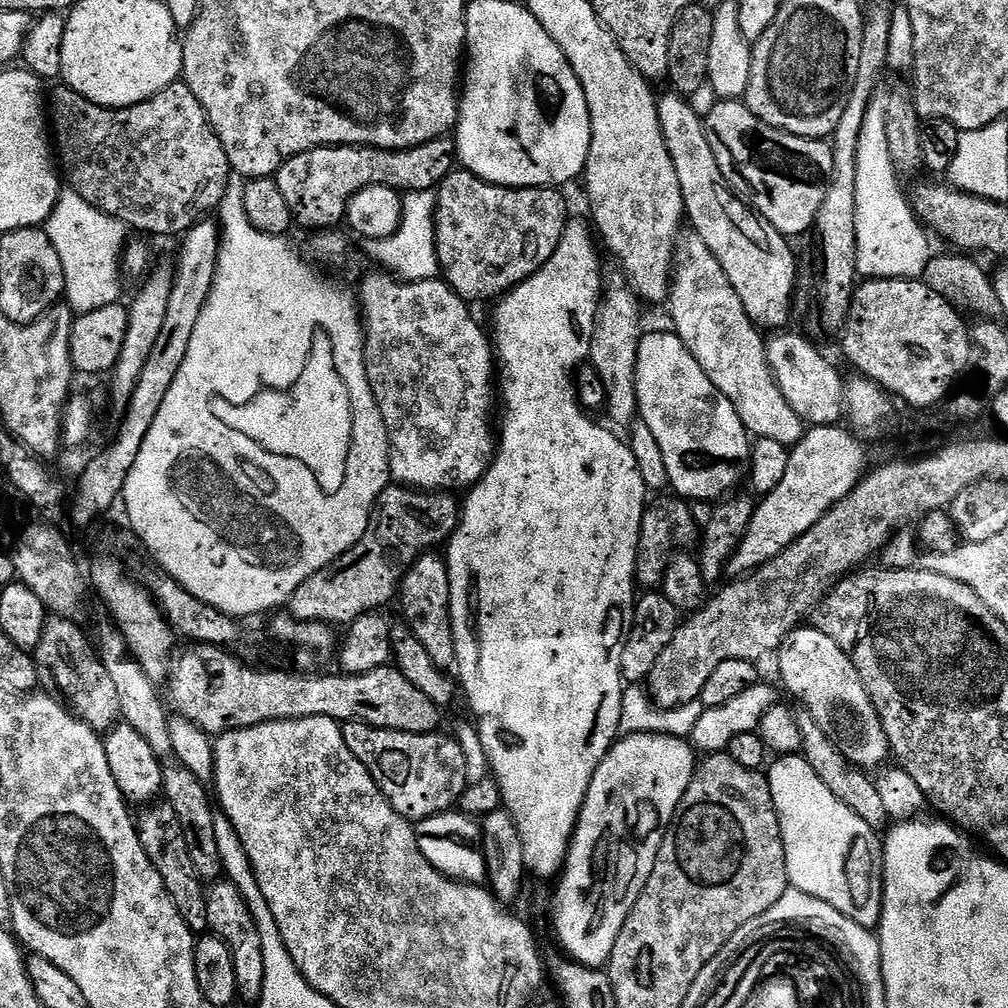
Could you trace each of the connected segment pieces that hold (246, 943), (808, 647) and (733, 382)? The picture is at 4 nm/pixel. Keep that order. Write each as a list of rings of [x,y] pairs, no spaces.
[[[227,878],[213,883],[206,892],[206,918],[211,935],[218,937],[232,952],[234,976],[237,979],[236,994],[242,1001],[259,1001],[262,990],[262,938],[258,938],[258,926],[250,914],[250,906],[238,894],[238,886],[234,886]]]
[[[797,626],[784,637],[783,642],[778,649],[780,655],[780,680],[784,683],[784,688],[796,700],[801,700],[803,711],[810,714],[810,718],[814,718],[814,722],[818,722],[818,726],[822,726],[822,734],[826,734],[826,738],[830,738],[830,742],[834,742],[834,746],[846,759],[850,761],[855,768],[862,768],[865,770],[873,770],[872,768],[879,769],[885,763],[884,759],[889,759],[890,749],[888,747],[888,739],[884,733],[884,728],[880,724],[880,716],[876,712],[876,707],[872,705],[872,699],[869,698],[868,692],[864,689],[862,678],[856,673],[855,666],[852,665],[851,655],[845,649],[838,646],[838,642],[834,642],[834,638],[830,638],[824,633],[823,627],[816,626],[816,628],[804,628],[805,626]]]
[[[685,231],[674,249],[667,308],[676,335],[686,350],[694,354],[706,378],[710,378],[716,389],[732,403],[734,410],[738,410],[738,418],[742,418],[749,433],[786,446],[797,444],[805,434],[805,421],[794,414],[786,398],[782,398],[782,392],[768,369],[765,339],[760,338],[761,333],[744,312],[742,298],[734,294],[726,270],[718,266],[718,258],[710,254],[706,242],[702,242],[697,232]]]

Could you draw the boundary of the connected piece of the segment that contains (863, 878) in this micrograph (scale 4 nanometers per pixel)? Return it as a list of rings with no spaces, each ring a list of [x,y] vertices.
[[[803,755],[781,756],[773,761],[766,775],[780,819],[789,885],[834,906],[838,914],[854,918],[858,926],[875,929],[884,893],[882,848],[875,840],[877,829],[866,826],[850,806],[838,802]]]

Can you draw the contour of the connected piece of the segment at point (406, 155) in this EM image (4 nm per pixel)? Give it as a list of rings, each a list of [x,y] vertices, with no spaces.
[[[451,135],[439,136],[413,148],[366,148],[333,146],[311,148],[287,160],[276,171],[278,190],[290,205],[297,225],[308,230],[332,230],[348,215],[348,203],[366,186],[386,186],[401,194],[435,189],[457,167],[456,142]]]

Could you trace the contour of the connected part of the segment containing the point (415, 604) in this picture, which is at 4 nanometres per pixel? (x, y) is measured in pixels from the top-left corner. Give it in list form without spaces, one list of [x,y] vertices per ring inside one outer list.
[[[425,554],[420,556],[410,567],[400,582],[398,605],[403,623],[422,642],[426,654],[441,670],[448,670],[455,665],[456,651],[454,650],[454,634],[450,618],[450,578],[448,566],[443,555]]]

